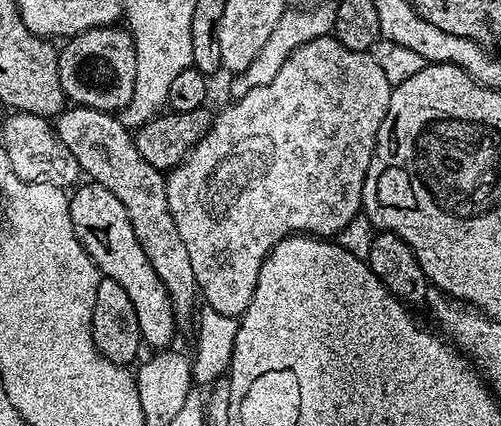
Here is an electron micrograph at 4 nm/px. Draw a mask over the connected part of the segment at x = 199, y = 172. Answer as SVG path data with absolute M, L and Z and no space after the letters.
M328 36L325 38L318 38L317 40L309 40L307 44L301 44L301 48L294 50L294 52L289 56L289 60L285 60L285 64L281 64L281 72L277 72L277 76L273 76L273 80L269 80L267 86L253 88L249 92L245 92L245 96L236 98L230 103L232 106L227 106L220 112L220 114L216 113L214 115L206 136L195 145L194 150L190 150L189 153L184 156L183 161L180 162L178 166L173 167L166 175L167 195L169 196L169 212L173 212L173 224L177 224L177 232L181 232L181 240L185 240L185 248L189 248L189 260L193 260L193 272L199 276L199 293L202 301L207 301L204 303L206 303L210 309L221 312L230 318L239 318L249 308L249 300L253 300L253 292L257 288L257 276L261 272L263 262L268 258L268 256L270 256L271 250L278 242L292 234L309 234L320 238L330 239L332 236L338 236L341 232L341 228L345 228L345 224L349 224L349 220L353 220L353 216L357 216L361 212L365 176L369 172L369 164L375 155L377 132L381 128L381 120L385 120L385 112L389 112L389 100L391 99L392 89L393 85L390 80L386 78L381 65L379 65L375 59L374 53L361 50L347 50L333 36Z

